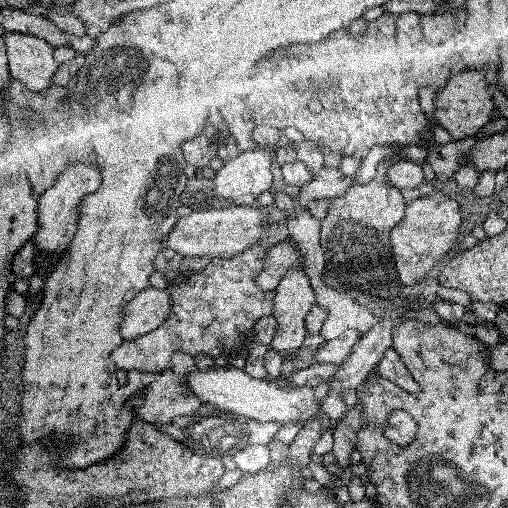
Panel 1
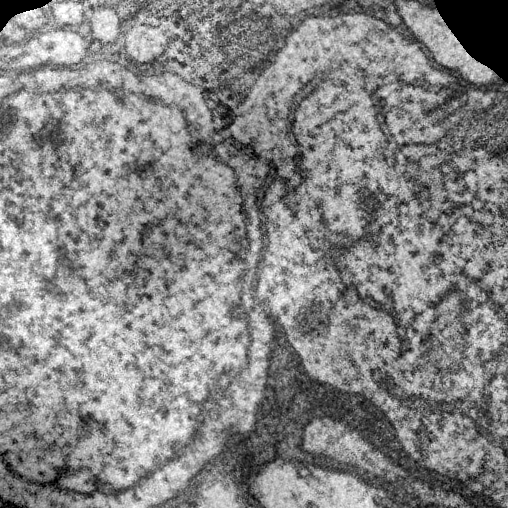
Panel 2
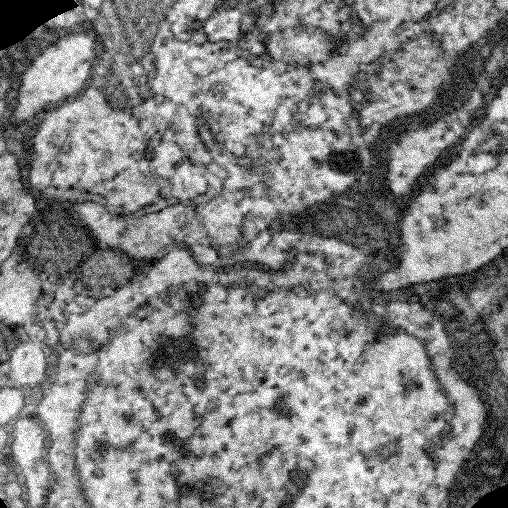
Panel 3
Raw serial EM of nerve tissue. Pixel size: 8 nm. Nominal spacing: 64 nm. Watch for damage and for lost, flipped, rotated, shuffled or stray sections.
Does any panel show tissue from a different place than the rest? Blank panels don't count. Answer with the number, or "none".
1

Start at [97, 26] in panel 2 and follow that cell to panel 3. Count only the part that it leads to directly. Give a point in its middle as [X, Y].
[9, 402]

